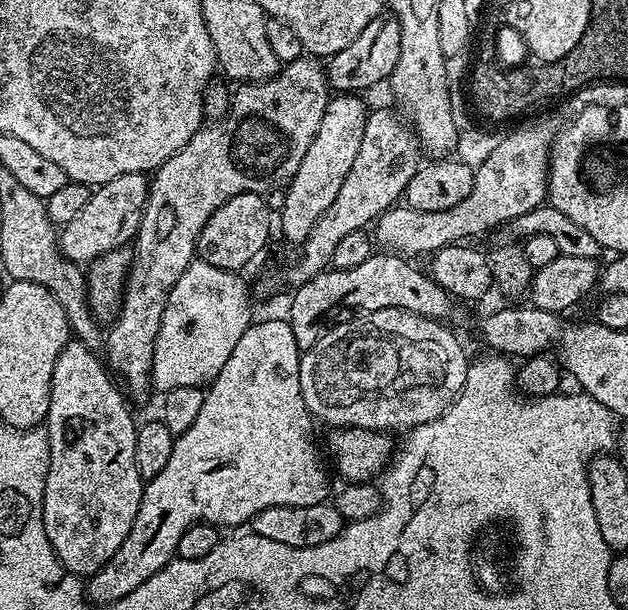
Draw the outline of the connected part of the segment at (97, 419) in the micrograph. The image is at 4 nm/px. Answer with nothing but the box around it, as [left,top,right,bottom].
[43,339,145,575]

